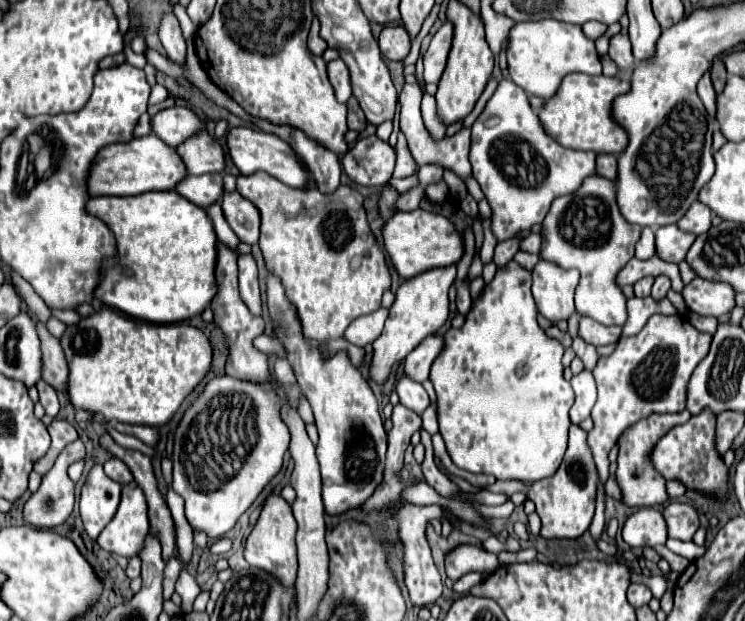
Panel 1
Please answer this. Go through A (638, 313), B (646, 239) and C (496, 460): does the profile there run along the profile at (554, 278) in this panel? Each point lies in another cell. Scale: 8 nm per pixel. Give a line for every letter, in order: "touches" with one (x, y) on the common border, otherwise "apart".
A: apart
B: apart
C: touches (532, 294)

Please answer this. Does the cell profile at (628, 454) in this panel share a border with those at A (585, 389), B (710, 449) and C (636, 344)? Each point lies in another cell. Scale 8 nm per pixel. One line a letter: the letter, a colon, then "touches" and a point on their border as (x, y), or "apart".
A: apart
B: touches (656, 443)
C: touches (645, 418)

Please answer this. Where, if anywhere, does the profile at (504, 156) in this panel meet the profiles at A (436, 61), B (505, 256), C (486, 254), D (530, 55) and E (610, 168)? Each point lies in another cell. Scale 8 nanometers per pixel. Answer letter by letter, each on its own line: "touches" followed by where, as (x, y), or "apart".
A: apart
B: touches (507, 239)
C: touches (492, 231)
D: touches (520, 86)
E: touches (595, 164)

